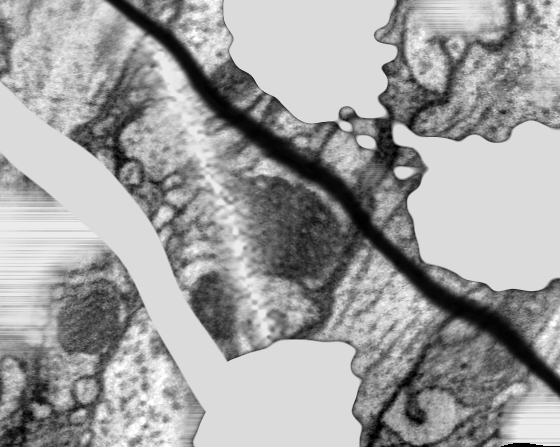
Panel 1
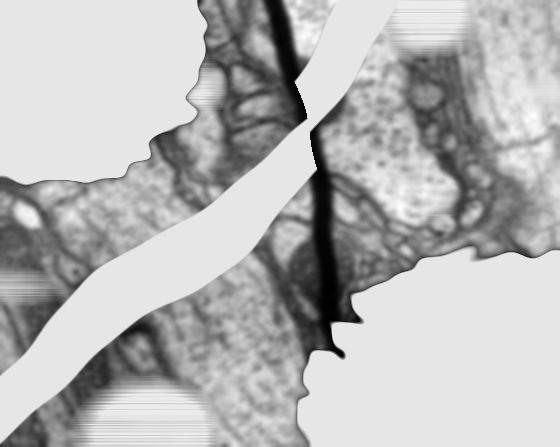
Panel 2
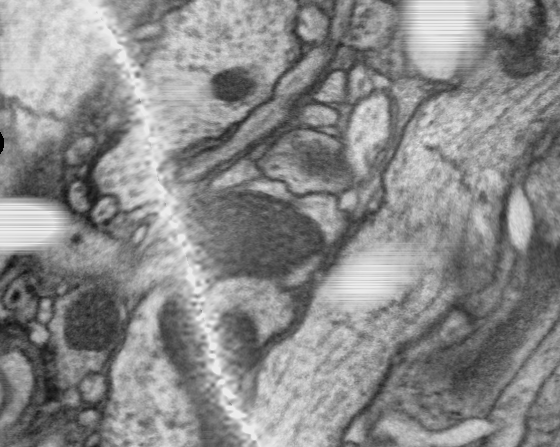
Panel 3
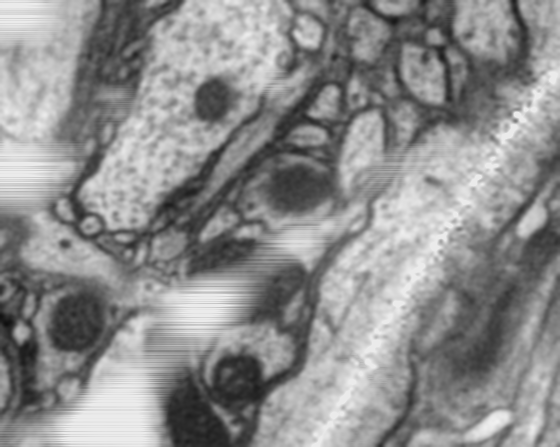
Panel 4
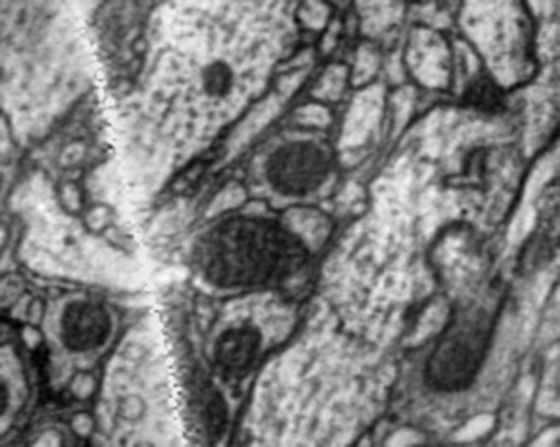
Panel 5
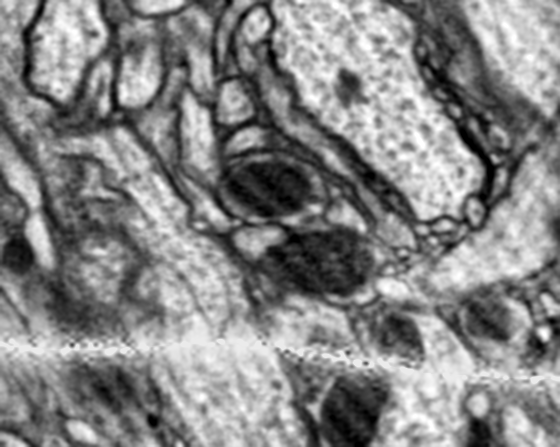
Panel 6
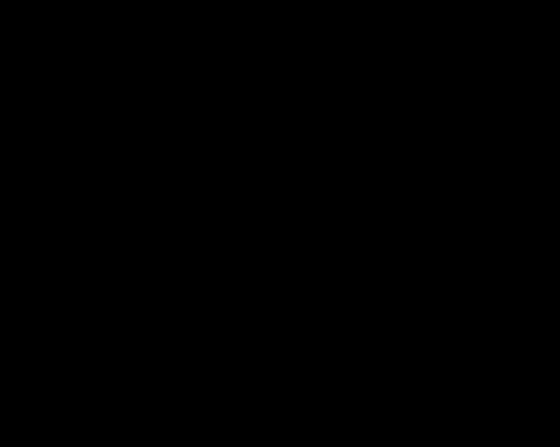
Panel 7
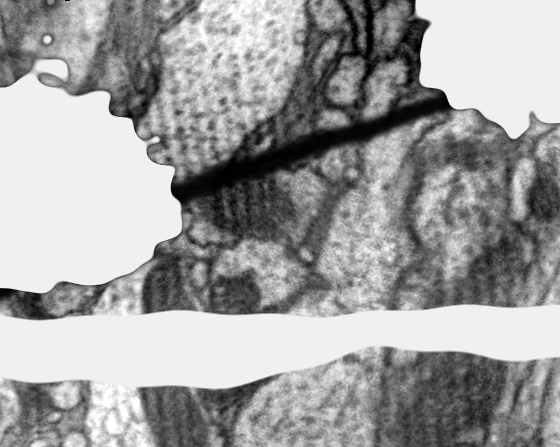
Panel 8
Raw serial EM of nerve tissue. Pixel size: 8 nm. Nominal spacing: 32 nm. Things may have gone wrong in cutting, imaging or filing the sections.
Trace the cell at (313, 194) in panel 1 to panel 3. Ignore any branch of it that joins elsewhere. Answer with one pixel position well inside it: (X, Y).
(256, 227)

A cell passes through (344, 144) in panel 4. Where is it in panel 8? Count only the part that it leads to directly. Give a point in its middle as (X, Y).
(382, 87)

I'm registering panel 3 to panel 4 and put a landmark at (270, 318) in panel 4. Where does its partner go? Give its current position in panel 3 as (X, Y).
(273, 273)

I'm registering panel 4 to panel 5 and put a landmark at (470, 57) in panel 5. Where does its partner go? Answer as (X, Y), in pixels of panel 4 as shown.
(466, 74)

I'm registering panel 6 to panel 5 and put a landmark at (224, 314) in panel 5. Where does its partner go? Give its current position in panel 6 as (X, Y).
(343, 323)

